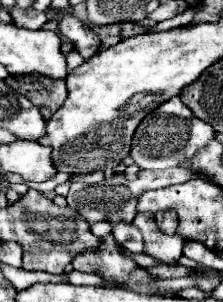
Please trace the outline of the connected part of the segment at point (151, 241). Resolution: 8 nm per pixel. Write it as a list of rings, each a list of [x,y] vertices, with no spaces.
[[[136,214],[132,222],[144,236],[144,254],[154,258],[158,264],[166,266],[178,266],[178,260],[182,256],[182,244],[184,240],[178,234],[162,234],[156,226],[156,220],[152,214]]]

